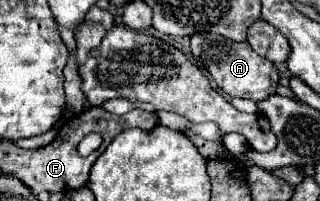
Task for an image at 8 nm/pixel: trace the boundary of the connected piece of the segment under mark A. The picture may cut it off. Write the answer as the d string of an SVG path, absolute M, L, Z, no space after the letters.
M194 33L190 37L190 51L194 59L212 75L214 83L232 97L246 97L252 101L262 101L268 95L276 93L278 85L278 69L272 61L260 57L252 47L244 43L236 43L232 39L220 37L218 33Z

